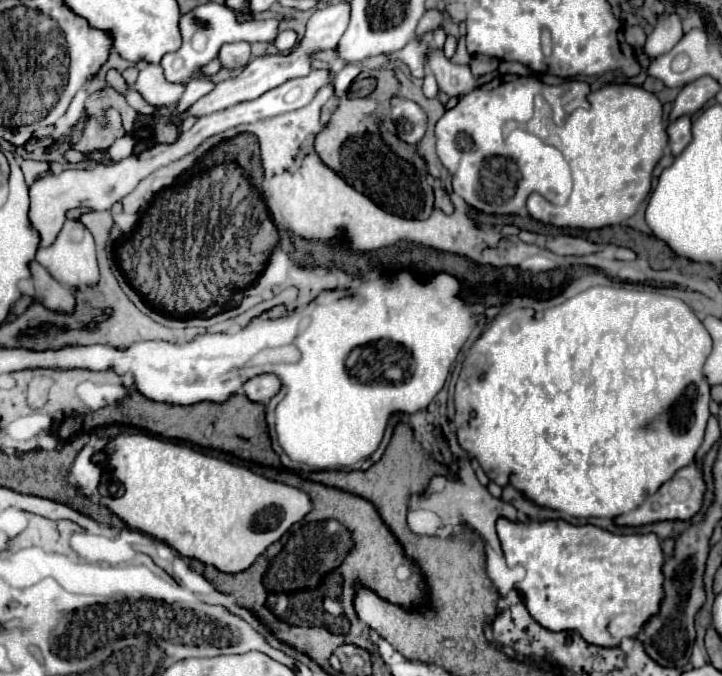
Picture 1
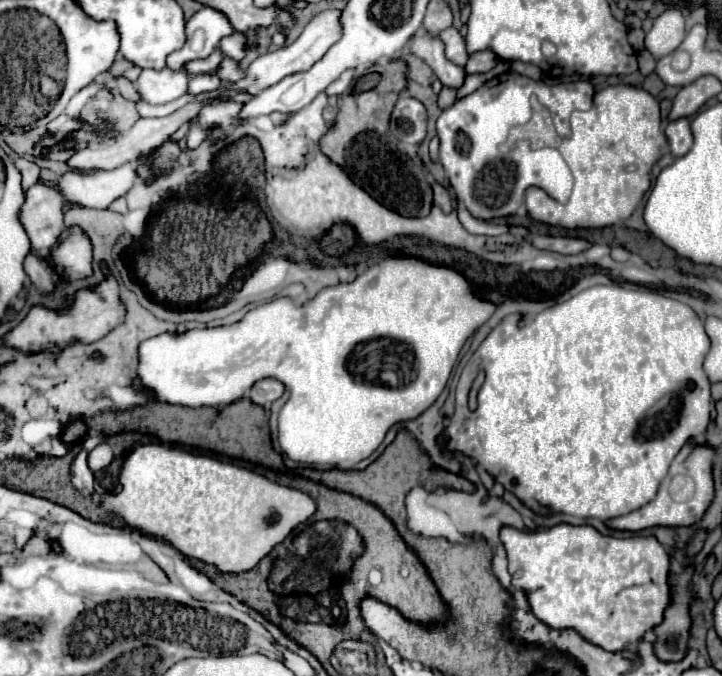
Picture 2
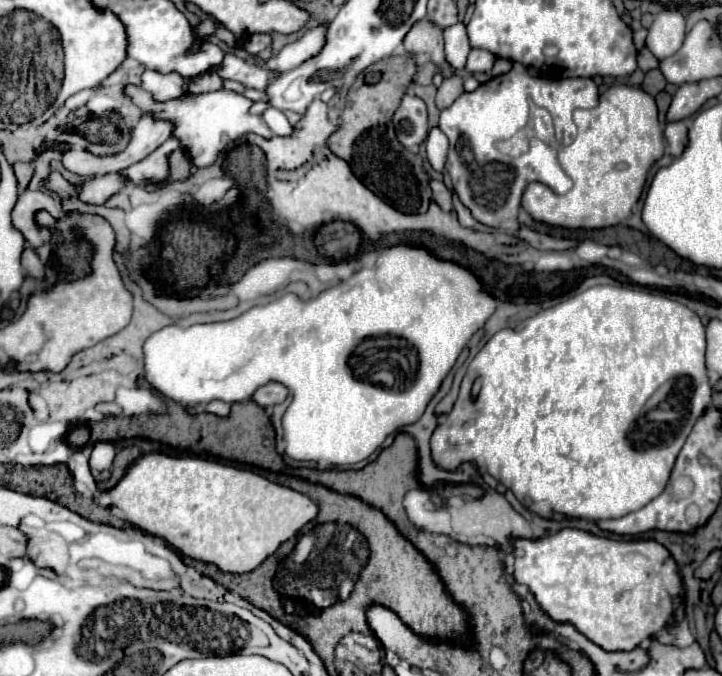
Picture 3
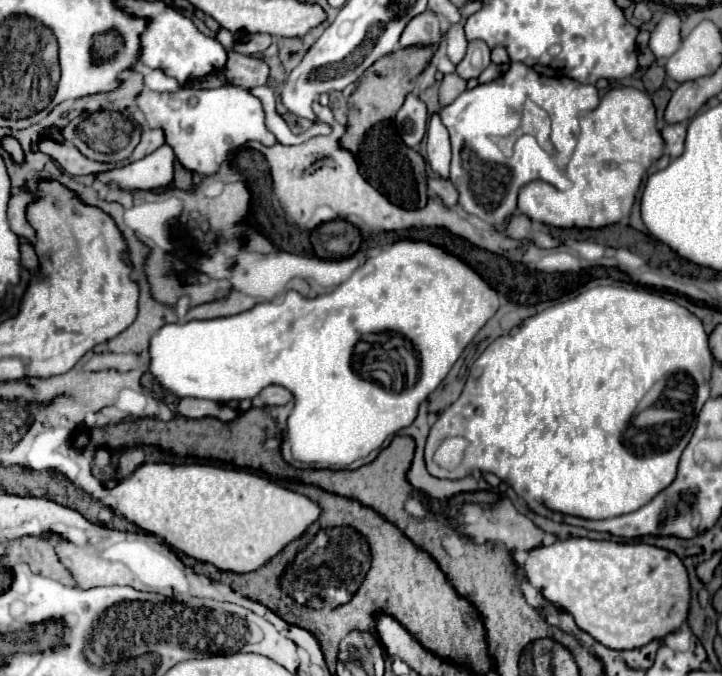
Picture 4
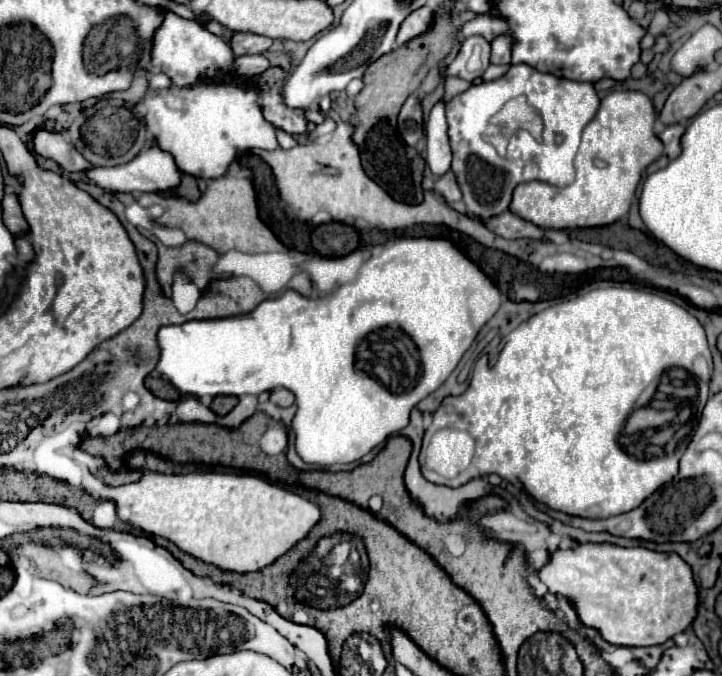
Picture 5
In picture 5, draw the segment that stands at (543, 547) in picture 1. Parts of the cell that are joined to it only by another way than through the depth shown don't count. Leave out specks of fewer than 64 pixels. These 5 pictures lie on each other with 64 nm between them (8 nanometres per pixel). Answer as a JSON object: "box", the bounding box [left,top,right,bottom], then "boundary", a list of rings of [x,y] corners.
{"box":[538,544,698,646],"boundary":[[[578,544],[576,550],[556,550],[552,560],[540,568],[538,578],[554,594],[568,596],[582,624],[598,628],[602,638],[614,646],[656,646],[688,630],[698,614],[698,586],[692,568],[678,556],[646,548],[622,548],[616,544]]]}

